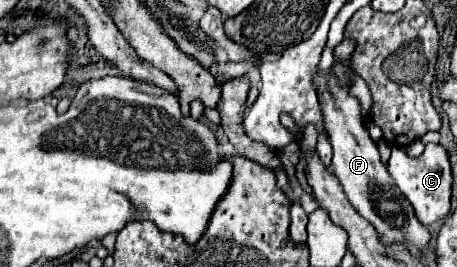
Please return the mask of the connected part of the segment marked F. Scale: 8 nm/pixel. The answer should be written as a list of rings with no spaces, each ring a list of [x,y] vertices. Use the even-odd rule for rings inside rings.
[[[330,72],[330,80],[326,82],[322,74],[316,74],[316,88],[320,92],[322,110],[324,110],[324,128],[330,136],[330,144],[334,150],[332,158],[332,172],[340,180],[350,204],[362,214],[378,232],[380,242],[384,246],[392,244],[406,244],[414,246],[418,250],[428,248],[430,244],[430,230],[416,218],[412,204],[400,194],[398,186],[394,186],[392,176],[380,162],[380,154],[376,148],[376,142],[370,138],[368,130],[362,122],[360,102],[356,98],[348,96],[346,86],[340,86]]]

